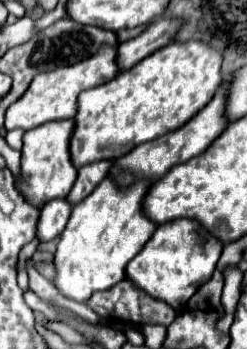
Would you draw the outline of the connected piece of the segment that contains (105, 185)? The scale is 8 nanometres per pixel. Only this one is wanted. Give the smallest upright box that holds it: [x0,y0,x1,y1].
[54,179,156,303]

